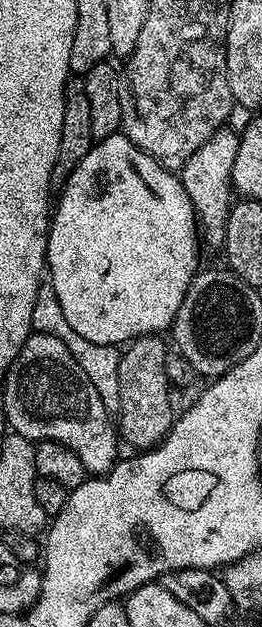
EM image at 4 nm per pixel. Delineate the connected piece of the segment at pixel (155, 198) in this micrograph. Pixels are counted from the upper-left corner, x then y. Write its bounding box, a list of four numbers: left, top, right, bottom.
[46,132,200,347]

